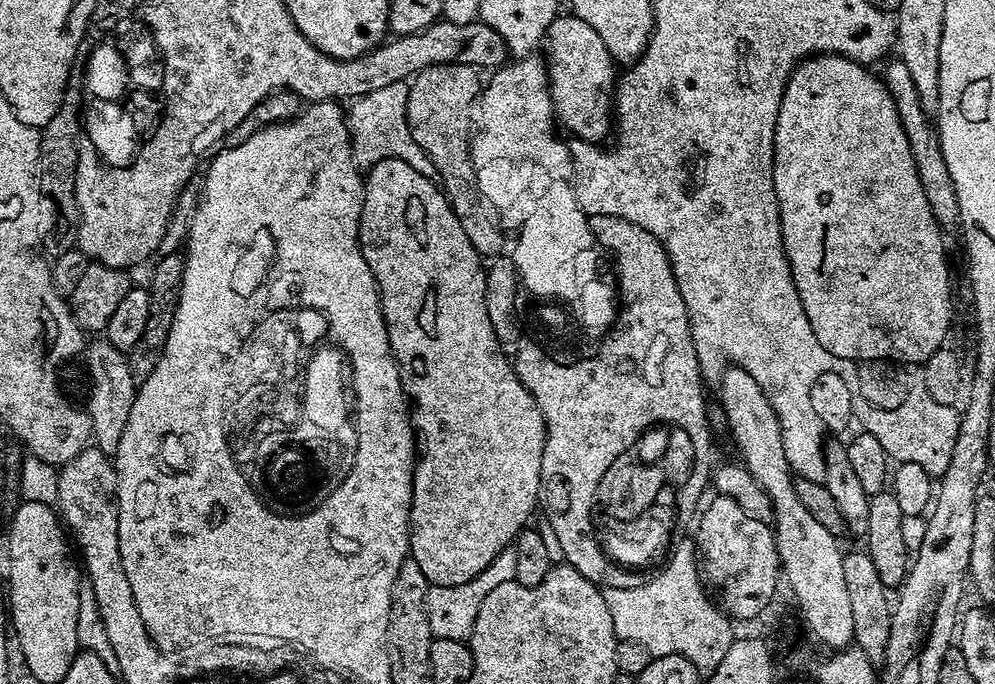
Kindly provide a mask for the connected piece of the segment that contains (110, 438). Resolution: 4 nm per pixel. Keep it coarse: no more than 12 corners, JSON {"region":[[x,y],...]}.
{"region":[[106,338],[87,345],[95,447],[114,456],[137,383]]}

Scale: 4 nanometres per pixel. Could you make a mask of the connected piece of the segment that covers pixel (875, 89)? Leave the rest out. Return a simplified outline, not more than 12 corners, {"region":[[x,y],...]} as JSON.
{"region":[[883,79],[778,106],[784,253],[834,358],[945,347],[945,233]]}

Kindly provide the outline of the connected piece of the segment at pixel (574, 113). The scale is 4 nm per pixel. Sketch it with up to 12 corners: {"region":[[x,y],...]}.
{"region":[[548,27],[548,89],[573,137],[614,128],[617,65],[598,30]]}

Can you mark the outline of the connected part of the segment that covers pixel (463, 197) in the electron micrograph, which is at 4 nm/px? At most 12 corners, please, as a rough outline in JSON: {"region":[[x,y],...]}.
{"region":[[417,72],[408,128],[482,258],[503,249],[470,147],[481,73]]}

